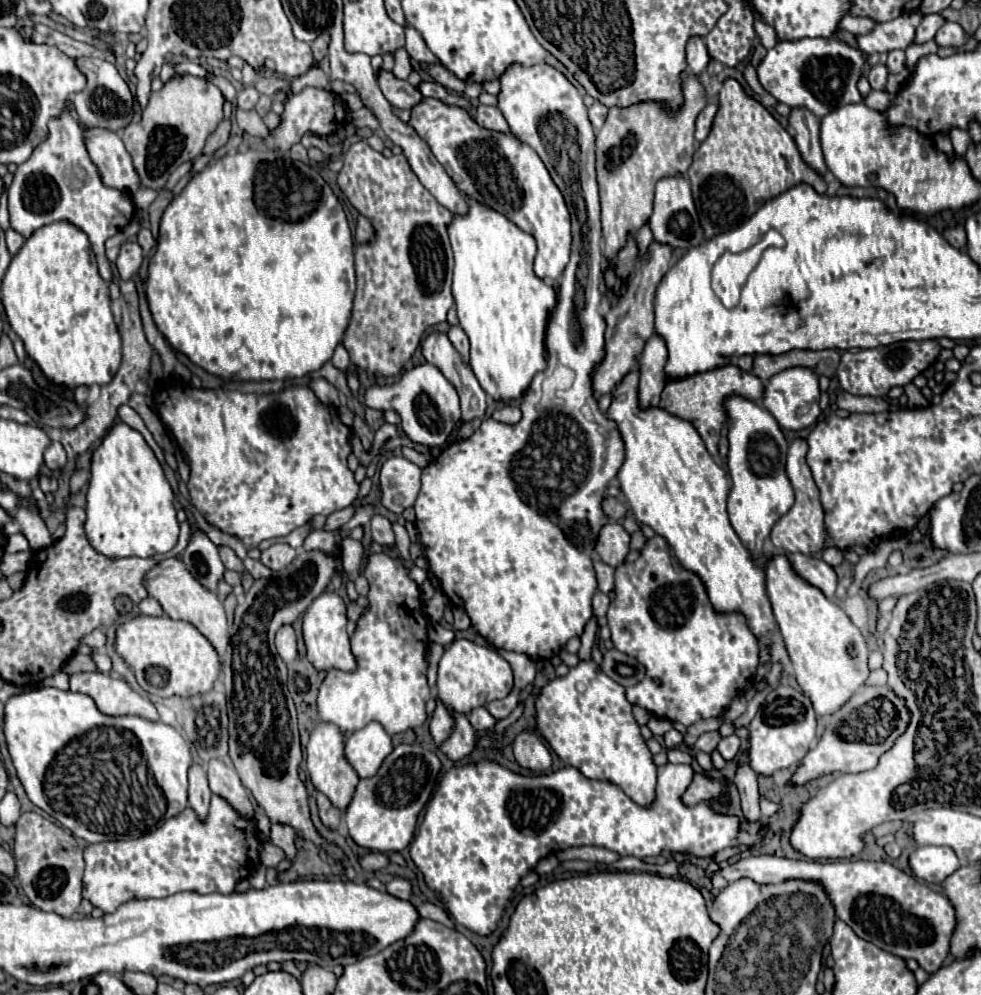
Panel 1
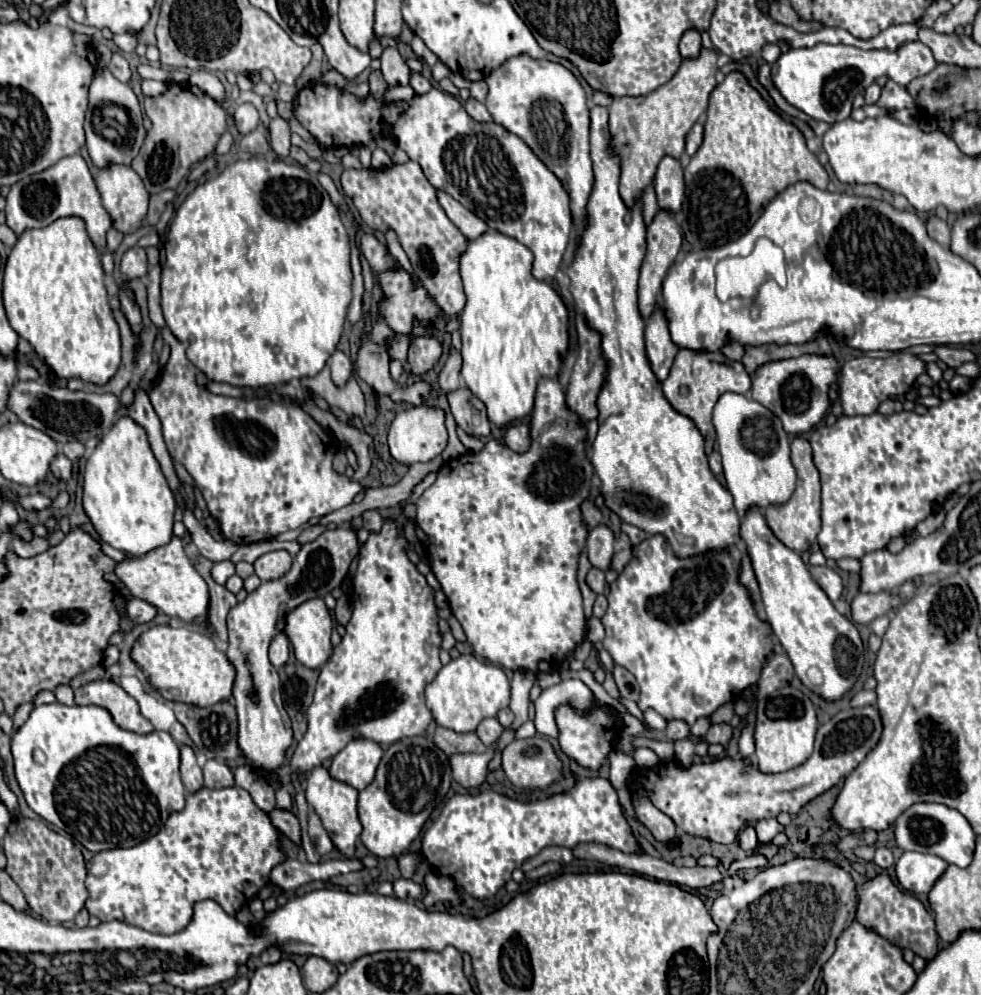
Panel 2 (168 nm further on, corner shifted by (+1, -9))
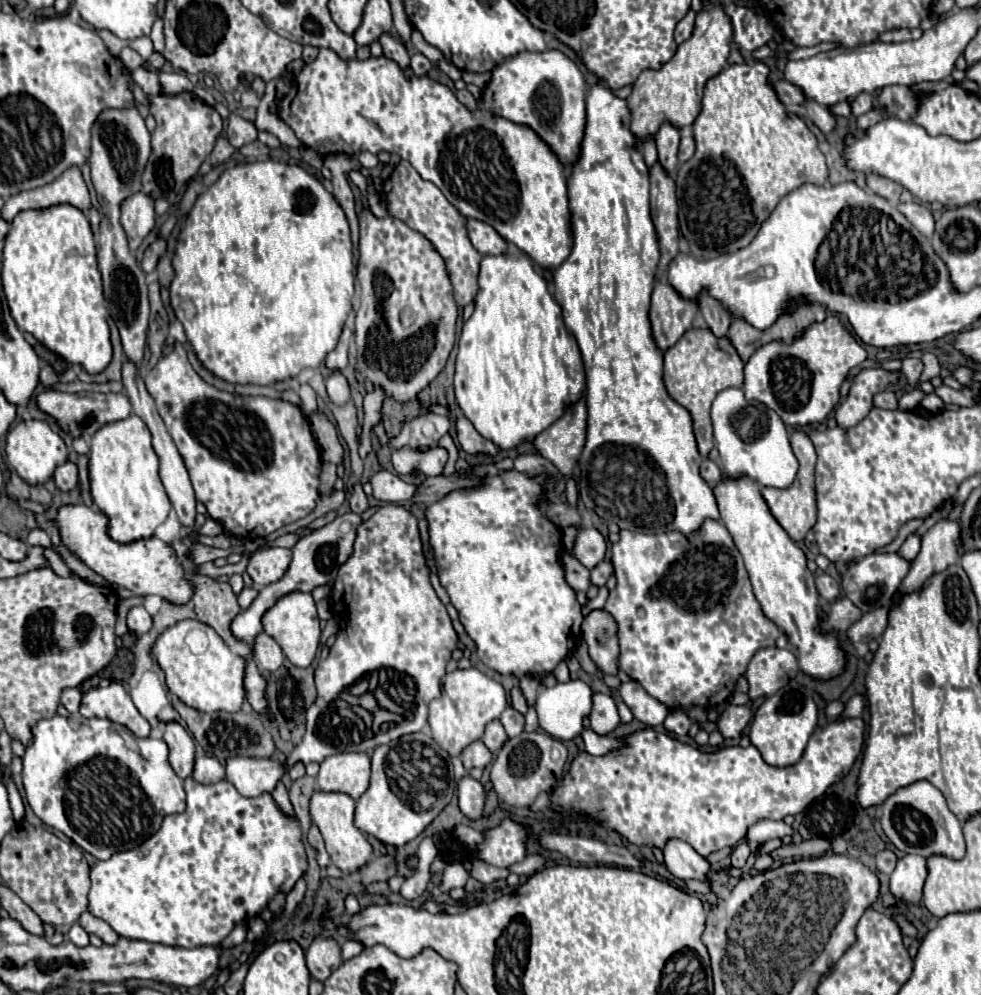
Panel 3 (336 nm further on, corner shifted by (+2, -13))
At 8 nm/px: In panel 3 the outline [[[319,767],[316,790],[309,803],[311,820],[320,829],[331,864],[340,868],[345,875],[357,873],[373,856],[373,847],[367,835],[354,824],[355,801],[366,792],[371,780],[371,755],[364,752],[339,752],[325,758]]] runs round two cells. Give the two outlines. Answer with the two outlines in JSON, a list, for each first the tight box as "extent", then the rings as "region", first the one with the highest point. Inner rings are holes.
[{"extent":[316,752,371,801],"region":[[[339,752],[320,763],[316,788],[324,792],[343,792],[356,801],[369,788],[371,755]]]},{"extent":[309,788,373,875],"region":[[[316,788],[309,804],[311,820],[320,829],[331,864],[340,868],[345,875],[357,873],[373,856],[373,847],[369,844],[367,835],[354,824],[355,801],[343,792],[324,792]]]}]

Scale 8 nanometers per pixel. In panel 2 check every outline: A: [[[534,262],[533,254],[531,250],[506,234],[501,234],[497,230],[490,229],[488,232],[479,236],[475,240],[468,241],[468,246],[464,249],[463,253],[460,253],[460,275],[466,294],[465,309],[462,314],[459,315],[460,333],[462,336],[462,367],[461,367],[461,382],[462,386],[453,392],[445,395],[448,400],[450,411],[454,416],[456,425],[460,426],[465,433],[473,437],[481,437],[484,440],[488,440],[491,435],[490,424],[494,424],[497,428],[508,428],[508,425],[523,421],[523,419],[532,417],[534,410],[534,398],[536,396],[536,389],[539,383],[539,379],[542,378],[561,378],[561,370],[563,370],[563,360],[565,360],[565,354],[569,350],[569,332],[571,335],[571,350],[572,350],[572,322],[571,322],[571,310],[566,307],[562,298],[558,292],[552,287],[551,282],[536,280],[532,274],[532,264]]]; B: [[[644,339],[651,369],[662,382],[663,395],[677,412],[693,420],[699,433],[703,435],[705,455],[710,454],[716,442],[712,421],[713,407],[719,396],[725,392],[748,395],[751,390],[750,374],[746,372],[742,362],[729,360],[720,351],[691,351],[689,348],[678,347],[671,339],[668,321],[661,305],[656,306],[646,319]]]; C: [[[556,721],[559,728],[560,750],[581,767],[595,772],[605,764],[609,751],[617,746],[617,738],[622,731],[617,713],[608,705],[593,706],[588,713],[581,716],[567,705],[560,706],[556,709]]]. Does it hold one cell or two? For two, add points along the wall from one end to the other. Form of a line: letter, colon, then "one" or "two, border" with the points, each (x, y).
A: two, border (462, 385), (482, 403), (486, 418), (490, 423)
B: two, border (679, 347), (671, 365), (662, 382)
C: one

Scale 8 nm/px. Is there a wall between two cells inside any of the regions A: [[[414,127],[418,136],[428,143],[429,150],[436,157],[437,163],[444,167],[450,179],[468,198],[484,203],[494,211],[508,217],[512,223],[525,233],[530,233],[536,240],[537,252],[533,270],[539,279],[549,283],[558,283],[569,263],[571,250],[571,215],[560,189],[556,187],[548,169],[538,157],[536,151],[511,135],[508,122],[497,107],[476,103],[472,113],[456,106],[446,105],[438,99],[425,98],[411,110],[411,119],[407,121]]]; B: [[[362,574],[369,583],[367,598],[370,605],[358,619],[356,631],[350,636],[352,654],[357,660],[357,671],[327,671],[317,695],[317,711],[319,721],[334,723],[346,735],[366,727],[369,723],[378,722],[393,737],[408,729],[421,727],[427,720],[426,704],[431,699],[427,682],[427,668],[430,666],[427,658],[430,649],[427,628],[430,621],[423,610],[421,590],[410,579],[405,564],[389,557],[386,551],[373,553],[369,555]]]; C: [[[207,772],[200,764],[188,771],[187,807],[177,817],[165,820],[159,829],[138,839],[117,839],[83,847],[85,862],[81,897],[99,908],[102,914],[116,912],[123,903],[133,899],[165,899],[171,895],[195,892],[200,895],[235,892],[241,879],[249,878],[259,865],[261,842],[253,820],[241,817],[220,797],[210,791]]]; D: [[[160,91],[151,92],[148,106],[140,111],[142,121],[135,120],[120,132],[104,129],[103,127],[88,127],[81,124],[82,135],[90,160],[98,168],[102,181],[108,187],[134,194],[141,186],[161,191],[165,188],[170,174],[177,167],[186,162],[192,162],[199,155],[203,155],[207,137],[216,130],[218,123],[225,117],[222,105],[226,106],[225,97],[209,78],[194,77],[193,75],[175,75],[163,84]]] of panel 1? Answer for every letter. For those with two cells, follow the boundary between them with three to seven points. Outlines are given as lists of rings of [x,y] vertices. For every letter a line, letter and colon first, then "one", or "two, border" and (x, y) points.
A: two, border (472, 113), (472, 117), (479, 126), (510, 134)
B: one
C: two, border (213, 794), (210, 797), (207, 816), (203, 821), (187, 807)
D: two, border (120, 133), (124, 148), (131, 159), (133, 169), (141, 185)

